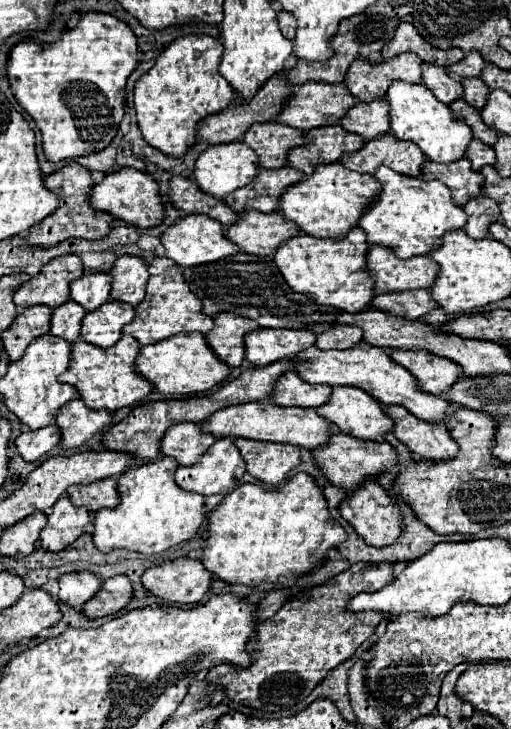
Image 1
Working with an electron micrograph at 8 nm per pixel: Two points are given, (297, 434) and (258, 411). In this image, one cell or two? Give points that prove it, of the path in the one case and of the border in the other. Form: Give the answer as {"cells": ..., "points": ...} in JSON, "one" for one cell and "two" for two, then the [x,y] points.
{"cells":"one","points":[[297,429]]}

